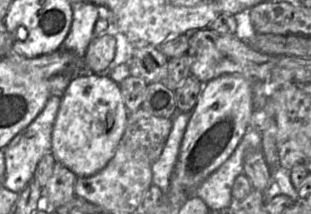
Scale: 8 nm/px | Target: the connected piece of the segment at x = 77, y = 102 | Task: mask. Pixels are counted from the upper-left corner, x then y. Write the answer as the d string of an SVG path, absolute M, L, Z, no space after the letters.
M83 72L65 90L52 130L51 152L56 160L77 175L100 172L112 159L124 135L128 111L120 90L107 73Z

